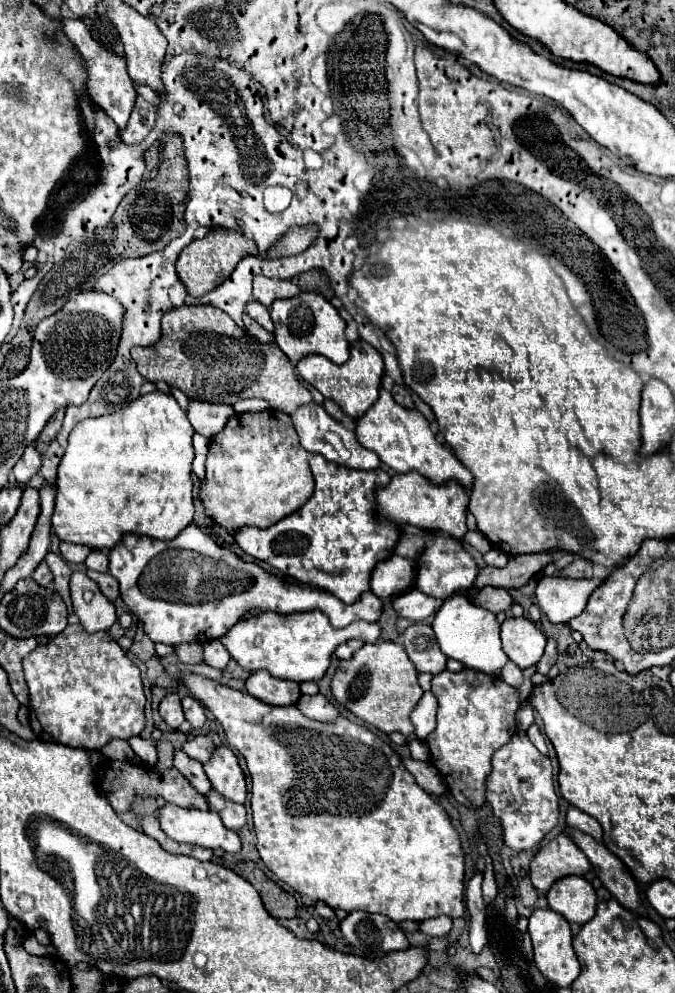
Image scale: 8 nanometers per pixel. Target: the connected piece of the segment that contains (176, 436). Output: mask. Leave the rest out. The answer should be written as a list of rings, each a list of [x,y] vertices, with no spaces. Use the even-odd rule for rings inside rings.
[[[159,390],[139,396],[113,414],[81,420],[69,434],[69,446],[57,468],[55,512],[51,516],[57,538],[91,548],[111,548],[125,532],[159,540],[175,538],[193,520],[193,434],[195,430],[177,400]]]

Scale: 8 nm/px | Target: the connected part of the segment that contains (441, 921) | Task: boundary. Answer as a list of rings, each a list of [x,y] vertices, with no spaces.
[[[437,916],[437,918],[429,918],[429,920],[423,920],[419,930],[429,934],[429,936],[445,936],[449,930],[451,930],[451,918],[449,916]]]

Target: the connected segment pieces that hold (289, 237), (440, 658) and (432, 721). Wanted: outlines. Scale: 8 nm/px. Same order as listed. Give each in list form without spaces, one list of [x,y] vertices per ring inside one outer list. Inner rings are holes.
[[[291,228],[271,250],[271,256],[285,256],[285,254],[299,254],[303,252],[317,236],[315,228]]]
[[[419,622],[409,626],[401,636],[401,644],[405,646],[405,652],[417,672],[439,674],[441,670],[445,670],[447,656],[441,654],[437,638],[429,624]]]
[[[425,692],[419,700],[417,708],[411,714],[411,722],[415,726],[415,736],[425,740],[437,726],[437,698],[431,692]]]

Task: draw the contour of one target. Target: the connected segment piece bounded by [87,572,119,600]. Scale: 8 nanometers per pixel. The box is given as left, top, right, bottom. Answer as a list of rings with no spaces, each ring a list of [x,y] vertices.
[[[87,572],[101,588],[101,592],[109,598],[109,600],[115,600],[119,596],[119,586],[117,586],[117,580],[109,574],[109,572]]]

